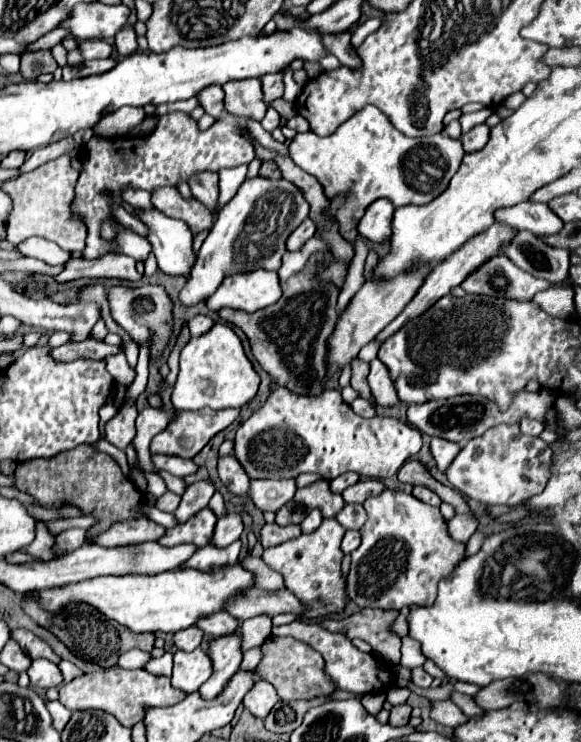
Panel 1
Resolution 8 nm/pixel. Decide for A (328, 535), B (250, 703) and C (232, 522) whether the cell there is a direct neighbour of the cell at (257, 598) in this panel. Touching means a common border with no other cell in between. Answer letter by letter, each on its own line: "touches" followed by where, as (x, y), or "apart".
A: touches (299, 599)
B: apart
C: apart

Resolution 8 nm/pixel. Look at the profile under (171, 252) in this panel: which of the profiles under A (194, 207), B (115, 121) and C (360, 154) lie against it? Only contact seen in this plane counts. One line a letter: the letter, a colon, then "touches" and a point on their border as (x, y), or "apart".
A: touches (175, 218)
B: apart
C: apart

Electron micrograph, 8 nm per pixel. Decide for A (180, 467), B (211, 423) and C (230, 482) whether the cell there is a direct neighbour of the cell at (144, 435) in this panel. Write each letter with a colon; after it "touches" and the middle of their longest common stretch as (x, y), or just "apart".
A: touches (153, 464)
B: touches (157, 434)
C: apart

